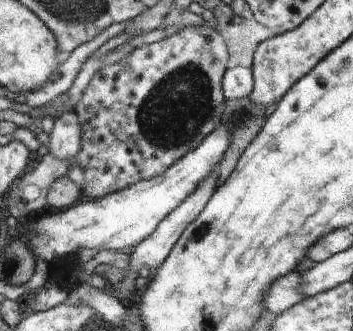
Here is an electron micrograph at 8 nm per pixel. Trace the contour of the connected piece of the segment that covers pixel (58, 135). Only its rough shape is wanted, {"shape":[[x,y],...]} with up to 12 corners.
{"shape":[[76,111],[58,115],[49,153],[72,159],[81,150],[81,120]]}

